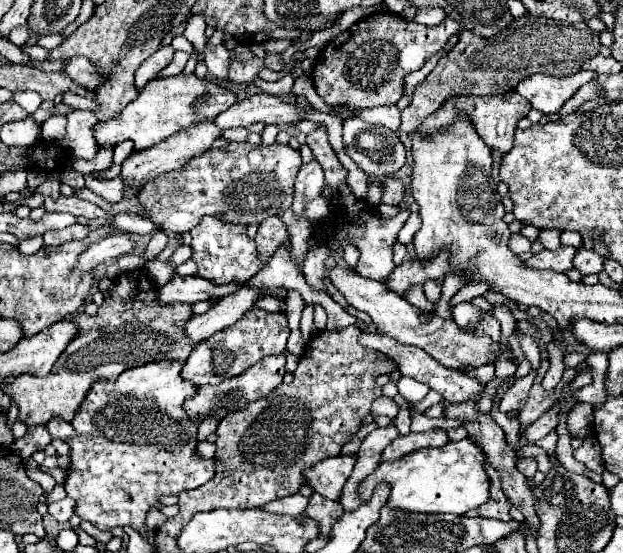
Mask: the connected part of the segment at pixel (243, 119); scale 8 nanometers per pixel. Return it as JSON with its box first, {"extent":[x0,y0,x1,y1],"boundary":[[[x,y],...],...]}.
{"extent":[216,94,304,130],"boundary":[[[256,94],[236,102],[226,112],[216,116],[216,124],[222,130],[250,126],[254,122],[264,124],[298,124],[304,120],[304,110],[292,100],[284,100],[272,94]]]}

